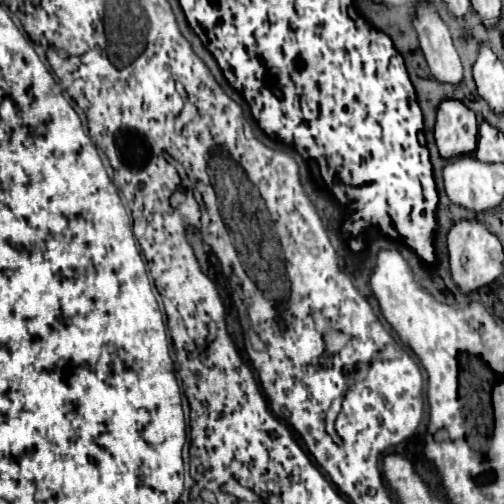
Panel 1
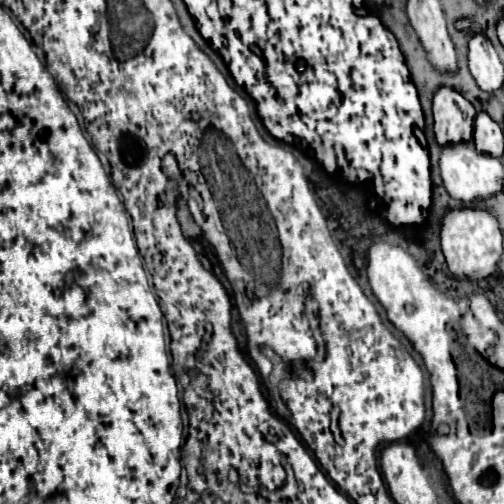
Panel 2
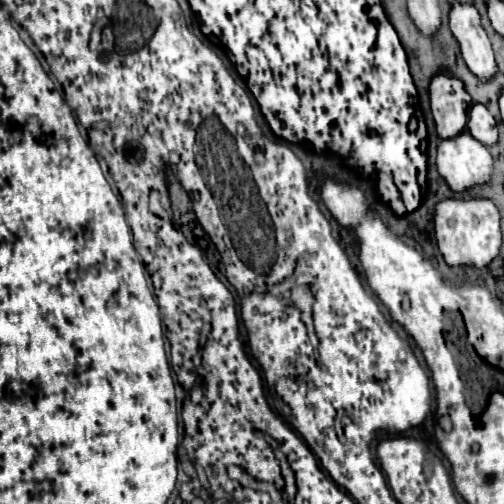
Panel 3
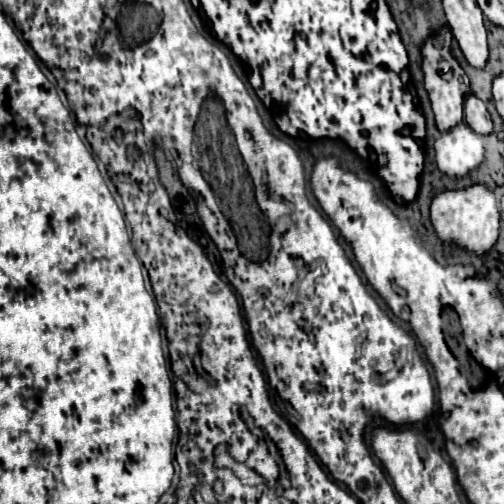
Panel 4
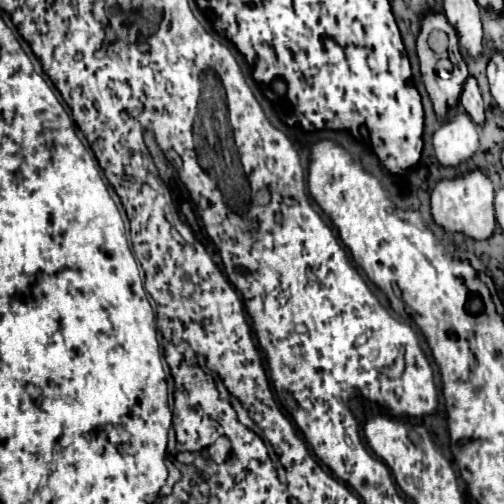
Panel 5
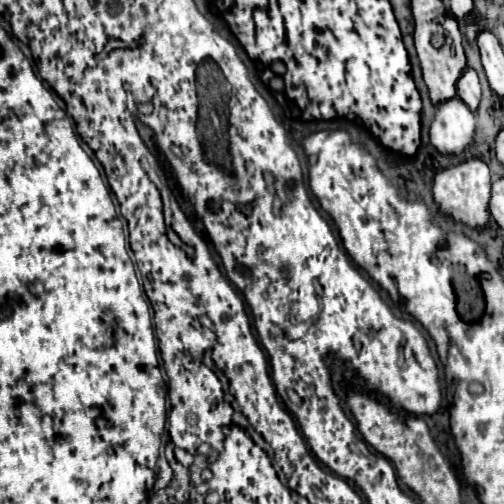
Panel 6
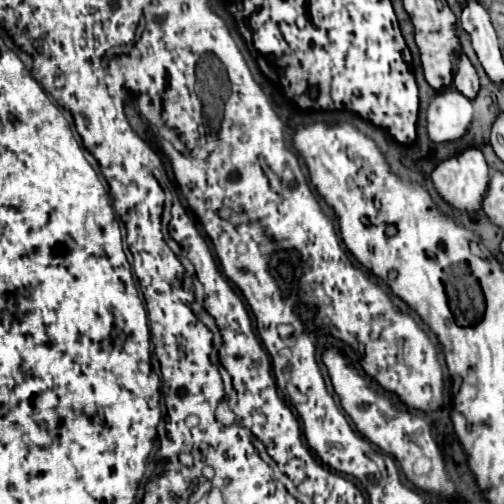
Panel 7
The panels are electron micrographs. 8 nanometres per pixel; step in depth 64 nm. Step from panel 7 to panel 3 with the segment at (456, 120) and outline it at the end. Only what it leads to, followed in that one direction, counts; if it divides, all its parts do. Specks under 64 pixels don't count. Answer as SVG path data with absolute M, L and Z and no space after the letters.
M470 132L440 140L438 172L452 192L466 194L478 184L490 184L494 178L494 158L482 144L472 140Z

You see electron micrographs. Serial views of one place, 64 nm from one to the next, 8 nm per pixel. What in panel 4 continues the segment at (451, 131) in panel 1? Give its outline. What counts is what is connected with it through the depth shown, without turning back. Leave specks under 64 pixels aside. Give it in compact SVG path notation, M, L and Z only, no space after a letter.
M442 28L440 34L444 40L444 46L436 46L432 40L428 40L428 44L424 44L424 80L426 80L426 90L428 90L432 110L436 116L436 126L440 132L448 132L454 126L462 124L462 120L464 120L464 102L470 92L470 86L468 86L468 76L458 66L458 62L450 56L450 30Z

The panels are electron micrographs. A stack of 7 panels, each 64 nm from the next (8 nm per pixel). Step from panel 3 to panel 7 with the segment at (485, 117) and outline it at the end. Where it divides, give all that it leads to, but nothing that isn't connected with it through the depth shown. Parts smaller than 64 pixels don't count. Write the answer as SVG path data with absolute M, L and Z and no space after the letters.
M466 54L458 56L456 62L456 72L454 72L454 88L464 94L468 100L474 100L478 96L478 74L474 70L474 66L470 64L470 60L466 58Z

